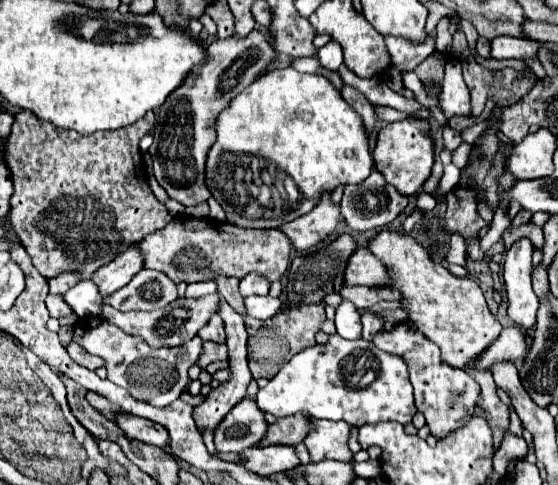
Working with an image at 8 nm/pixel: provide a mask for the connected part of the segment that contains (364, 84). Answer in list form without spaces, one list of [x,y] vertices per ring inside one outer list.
[[[342,64],[338,70],[343,83],[359,89],[359,91],[367,97],[370,103],[381,106],[389,106],[401,112],[407,113],[413,113],[420,108],[425,108],[416,100],[407,99],[401,94],[391,90],[385,81],[362,79],[356,77],[357,75],[355,75],[355,73],[346,68],[347,67]]]

